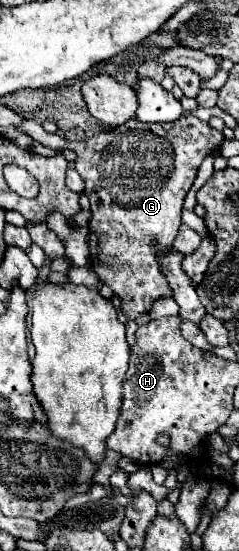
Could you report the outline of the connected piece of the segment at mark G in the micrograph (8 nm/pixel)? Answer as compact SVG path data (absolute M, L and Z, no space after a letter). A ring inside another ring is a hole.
M184 113L179 122L165 122L165 124L147 124L139 120L129 120L123 126L109 128L105 132L95 134L83 142L71 142L61 138L59 134L47 134L41 124L33 120L25 120L17 126L19 132L31 136L35 142L65 150L73 148L77 154L77 172L81 174L85 188L83 192L89 196L91 212L93 212L93 226L89 222L89 262L97 272L99 280L113 288L113 292L121 298L121 310L129 320L135 320L139 314L149 312L151 304L157 298L171 296L171 288L157 264L157 256L151 248L153 240L159 242L161 248L169 248L173 238L177 236L177 228L181 226L181 208L183 200L197 178L197 170L207 154L219 148L223 142L223 134L209 128L207 122L197 120L190 113Z

